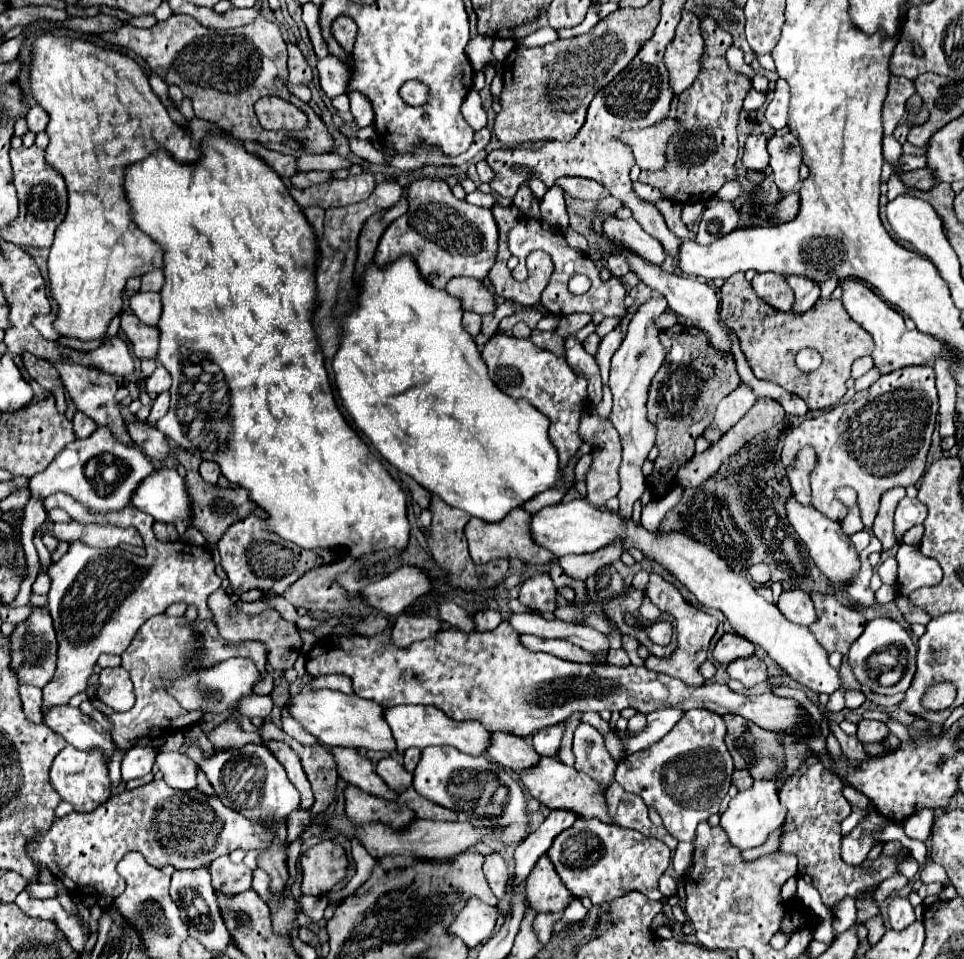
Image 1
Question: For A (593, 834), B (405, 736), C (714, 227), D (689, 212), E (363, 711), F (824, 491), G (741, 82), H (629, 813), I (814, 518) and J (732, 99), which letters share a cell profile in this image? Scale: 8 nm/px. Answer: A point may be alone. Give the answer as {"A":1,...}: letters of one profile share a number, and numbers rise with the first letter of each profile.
{"A":1,"B":2,"C":3,"D":4,"E":5,"F":6,"G":7,"H":8,"I":9,"J":7}

